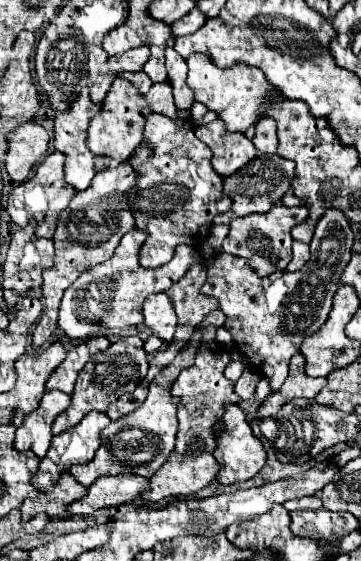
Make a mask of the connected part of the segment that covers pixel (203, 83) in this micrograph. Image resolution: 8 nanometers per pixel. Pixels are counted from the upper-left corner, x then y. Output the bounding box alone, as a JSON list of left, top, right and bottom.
[188,54,276,132]

